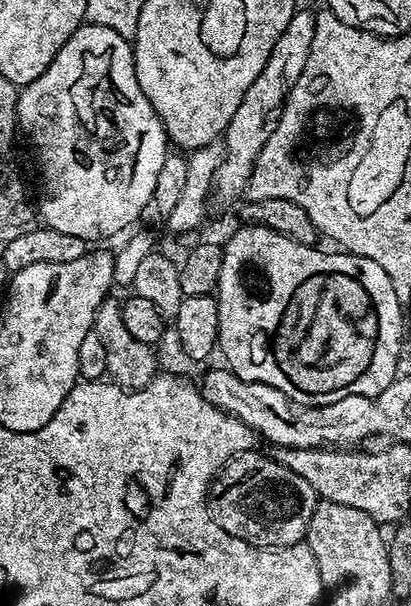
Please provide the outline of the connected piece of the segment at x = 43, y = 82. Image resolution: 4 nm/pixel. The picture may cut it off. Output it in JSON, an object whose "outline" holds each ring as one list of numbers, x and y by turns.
{"outline":[[88,22,77,28,55,54,51,66,35,82,20,89,17,122,37,151,37,164,41,167,39,216,44,227,93,242,123,231,144,214,165,168,167,137,151,102,139,90,133,45,115,30]]}

